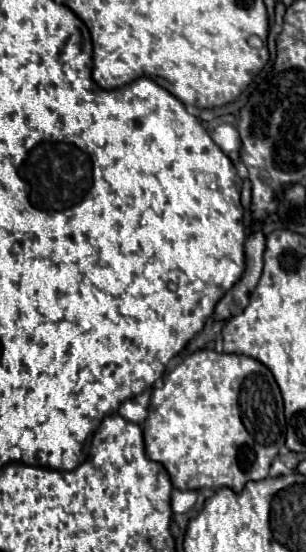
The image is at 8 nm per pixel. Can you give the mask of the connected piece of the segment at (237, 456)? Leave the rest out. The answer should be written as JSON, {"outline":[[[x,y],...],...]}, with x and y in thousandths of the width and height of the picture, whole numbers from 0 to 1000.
{"outline":[[[644,634],[539,681],[526,703],[493,710],[487,754],[467,764],[467,793],[480,826],[552,855],[578,888],[742,880],[761,891],[788,891],[814,870],[859,870],[879,862],[886,837],[931,804],[925,721],[886,670],[846,652],[794,641]]]}

